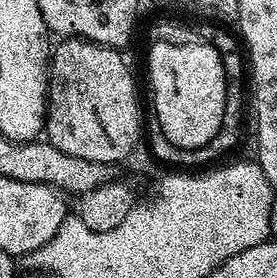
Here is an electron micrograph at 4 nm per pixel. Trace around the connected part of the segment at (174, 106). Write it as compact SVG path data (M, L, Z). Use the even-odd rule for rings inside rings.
M156 40L147 53L147 77L151 80L151 97L155 100L154 120L170 145L179 149L205 147L222 126L225 113L226 75L222 67L223 54L211 45L178 45Z

